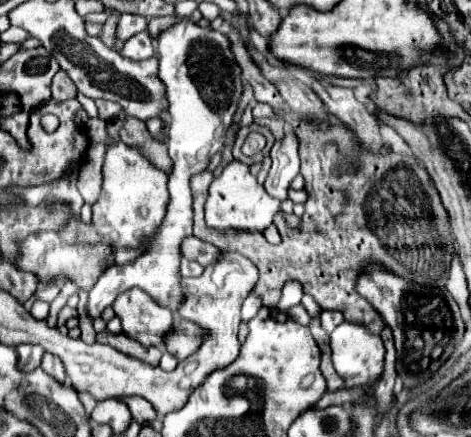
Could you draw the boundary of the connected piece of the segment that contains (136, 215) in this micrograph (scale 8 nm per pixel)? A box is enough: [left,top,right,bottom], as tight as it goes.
[19,143,169,343]

